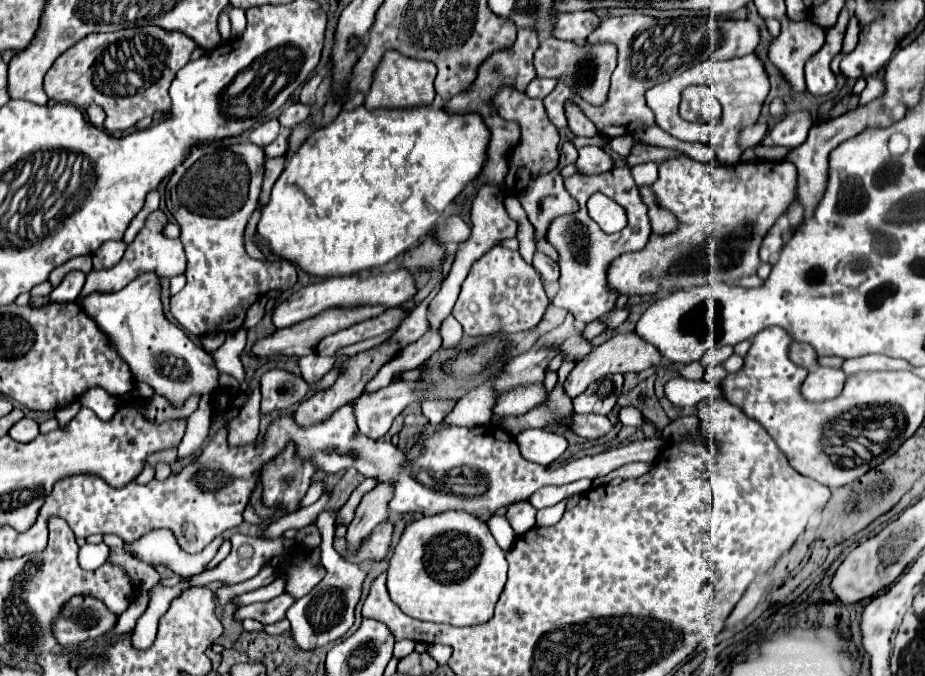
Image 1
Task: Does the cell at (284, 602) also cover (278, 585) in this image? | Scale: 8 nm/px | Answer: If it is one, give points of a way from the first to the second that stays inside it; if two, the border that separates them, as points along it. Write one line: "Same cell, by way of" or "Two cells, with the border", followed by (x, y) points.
Two cells, with the border (235, 609), (251, 603), (267, 602), (285, 593)

